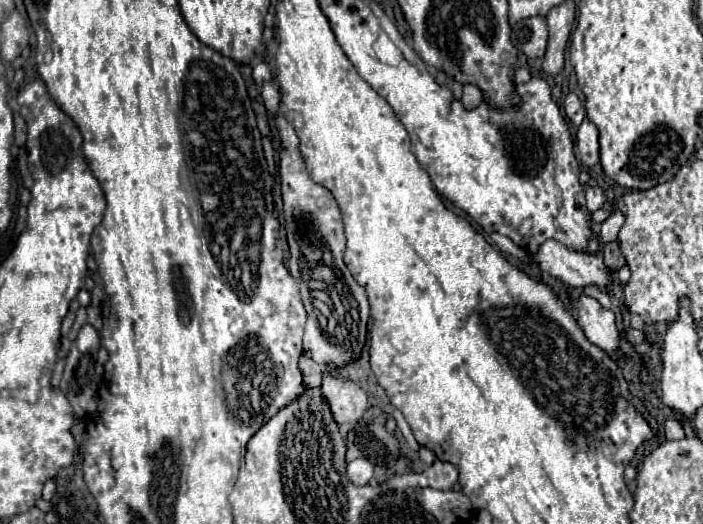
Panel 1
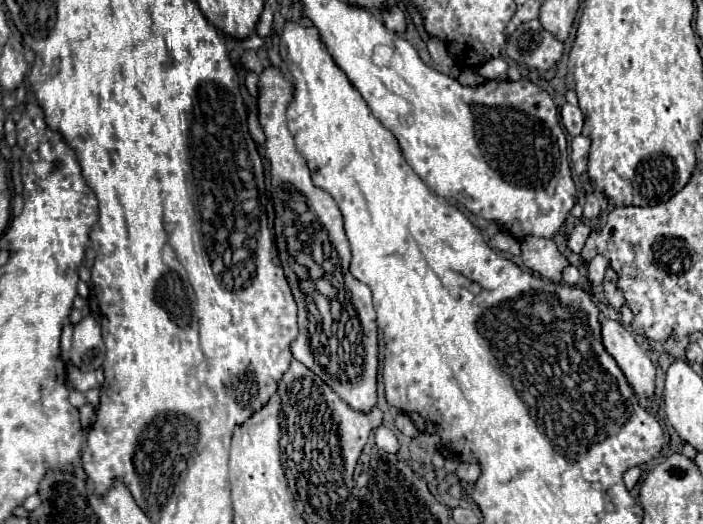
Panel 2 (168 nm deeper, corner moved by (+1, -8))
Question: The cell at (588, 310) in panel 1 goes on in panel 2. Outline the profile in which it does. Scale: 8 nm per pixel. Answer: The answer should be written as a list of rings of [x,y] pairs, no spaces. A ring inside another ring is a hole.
[[[601,319],[601,341],[605,351],[617,361],[633,391],[639,397],[653,395],[655,389],[655,365],[647,357],[647,351],[637,345],[633,335],[613,319]]]

